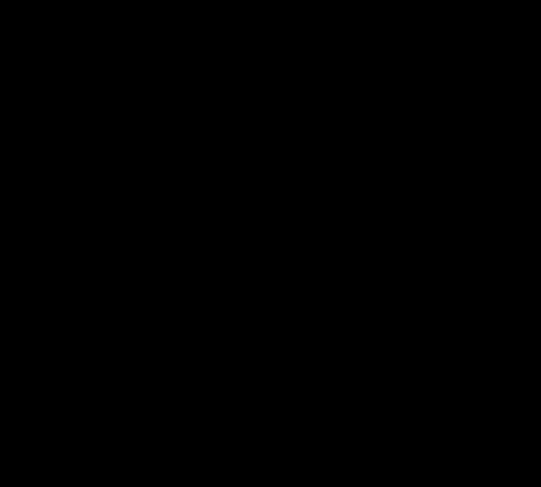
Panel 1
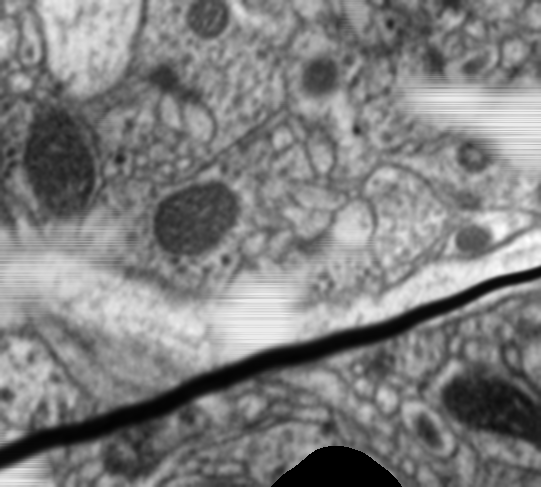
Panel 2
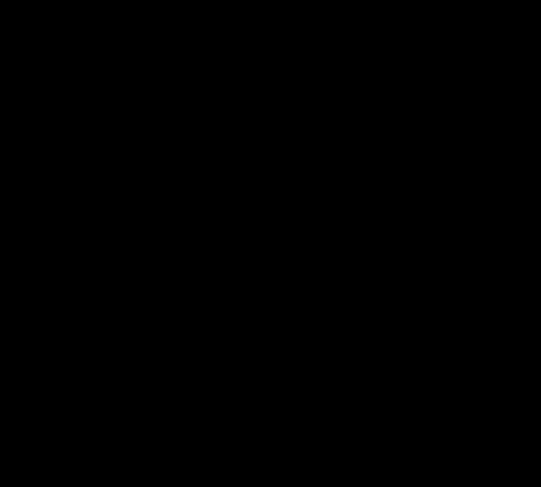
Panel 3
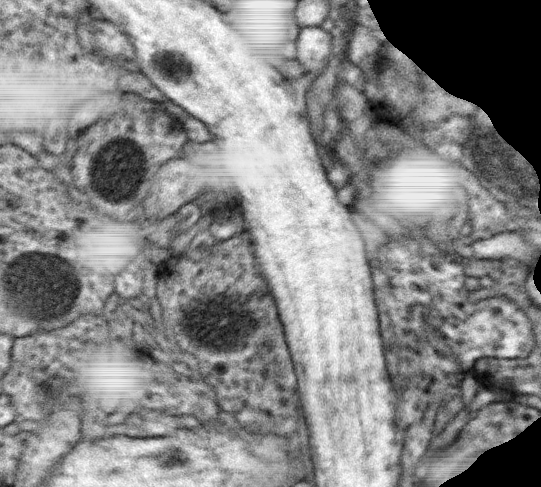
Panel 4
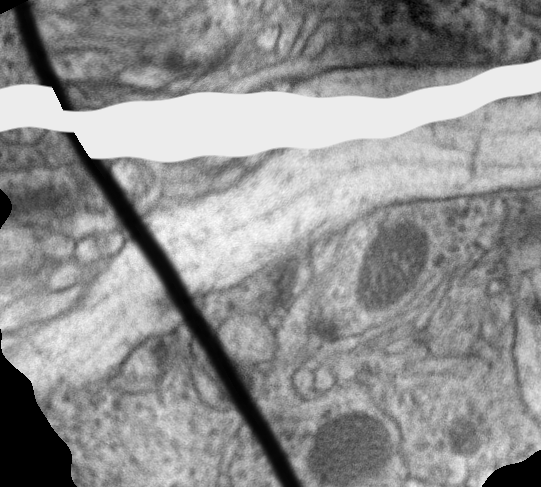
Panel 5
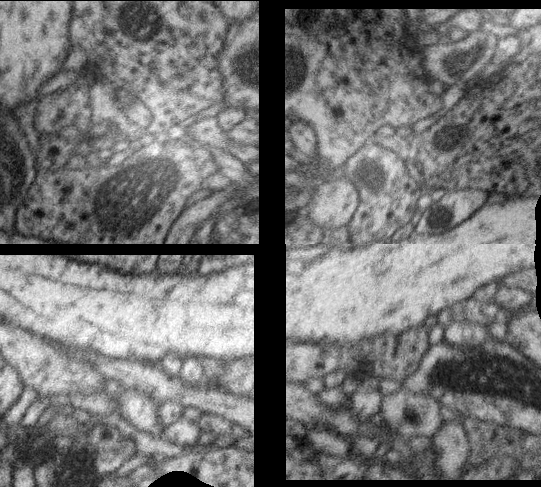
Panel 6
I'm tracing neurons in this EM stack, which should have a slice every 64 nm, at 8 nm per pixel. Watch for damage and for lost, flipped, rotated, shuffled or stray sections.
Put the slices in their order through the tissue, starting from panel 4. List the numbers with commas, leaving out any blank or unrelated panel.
4, 5, 6, 2

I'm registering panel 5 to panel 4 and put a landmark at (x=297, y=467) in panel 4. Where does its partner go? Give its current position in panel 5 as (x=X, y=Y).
(x=538, y=201)

